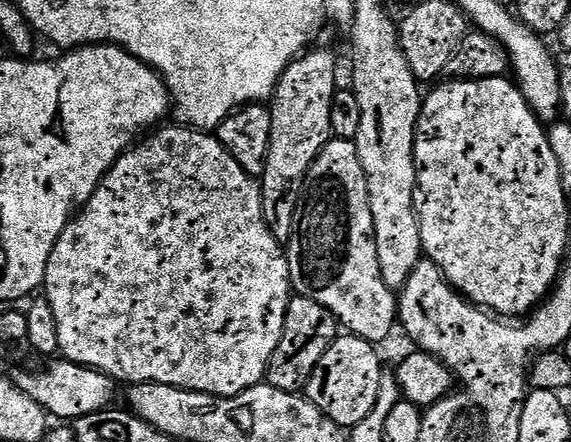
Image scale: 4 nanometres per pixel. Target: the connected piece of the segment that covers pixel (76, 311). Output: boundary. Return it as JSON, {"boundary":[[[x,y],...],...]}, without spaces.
{"boundary":[[[188,126],[172,127],[162,127],[157,130],[162,132],[154,131],[149,134],[154,136],[146,135],[122,152],[109,173],[99,182],[95,194],[91,194],[87,203],[70,219],[63,234],[59,234],[59,242],[55,242],[55,250],[51,250],[45,271],[43,298],[51,302],[51,310],[55,310],[60,355],[64,359],[99,370],[118,382],[126,380],[129,386],[166,384],[212,396],[234,396],[266,379],[275,346],[279,346],[279,338],[283,334],[283,322],[291,299],[289,258],[265,221],[260,183],[249,176],[247,170],[231,158],[231,154],[227,154],[216,135]]]}

